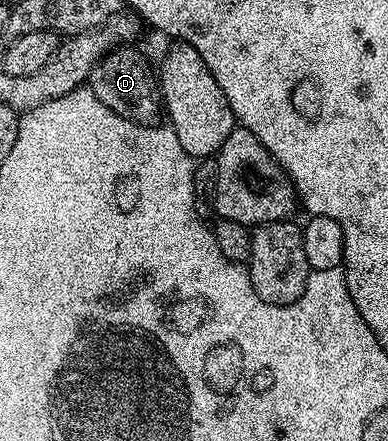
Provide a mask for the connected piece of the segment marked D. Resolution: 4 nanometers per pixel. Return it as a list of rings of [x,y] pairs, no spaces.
[[[114,47],[101,62],[89,72],[87,88],[111,111],[121,117],[127,117],[138,123],[153,123],[158,120],[157,112],[163,109],[158,82],[155,80],[155,69],[140,53],[137,47]]]

